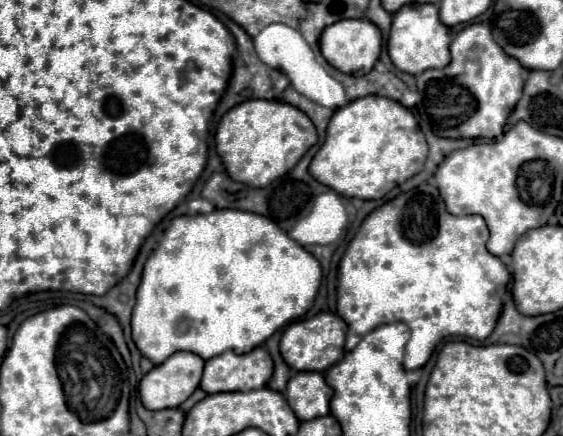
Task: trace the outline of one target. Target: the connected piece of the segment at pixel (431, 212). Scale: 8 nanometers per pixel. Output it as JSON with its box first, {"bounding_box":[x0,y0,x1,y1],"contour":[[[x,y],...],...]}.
{"bounding_box":[337,182,511,370],"contour":[[[429,182],[375,208],[349,242],[339,262],[337,314],[347,322],[345,348],[351,352],[359,340],[379,324],[403,322],[411,328],[403,366],[405,370],[417,370],[425,366],[437,344],[447,336],[485,340],[497,324],[501,296],[511,279],[505,264],[487,252],[487,240],[489,230],[485,220],[481,216],[451,216],[445,212],[437,186]]]}

